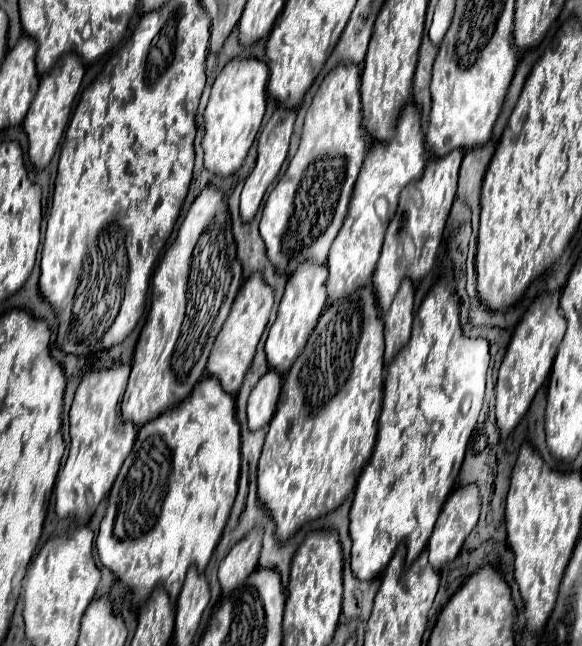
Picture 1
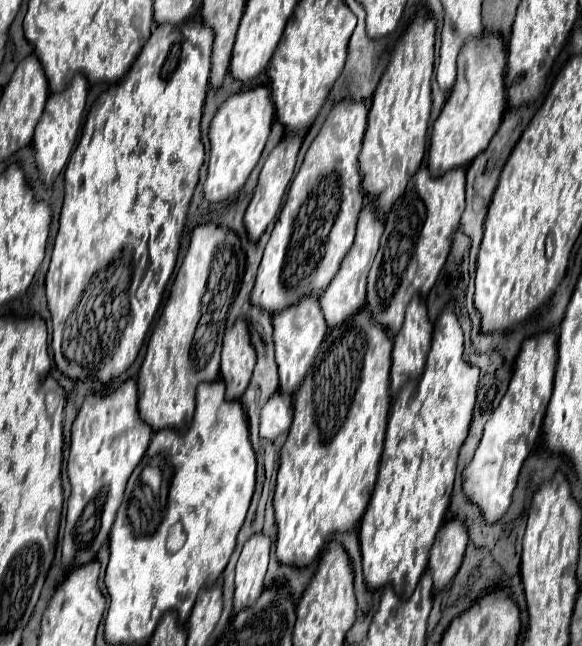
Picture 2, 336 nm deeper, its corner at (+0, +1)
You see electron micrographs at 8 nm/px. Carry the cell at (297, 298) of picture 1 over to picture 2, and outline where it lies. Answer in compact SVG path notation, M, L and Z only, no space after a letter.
M307 294L301 302L281 310L281 314L273 316L273 342L275 342L275 362L279 366L279 392L293 394L303 382L307 370L311 368L319 346L325 338L327 324L319 306L319 296Z

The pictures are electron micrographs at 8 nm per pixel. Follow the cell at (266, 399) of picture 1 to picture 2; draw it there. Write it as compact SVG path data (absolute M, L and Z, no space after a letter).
M273 394L269 402L261 408L261 438L275 440L279 434L285 434L293 420L293 398L289 394Z

